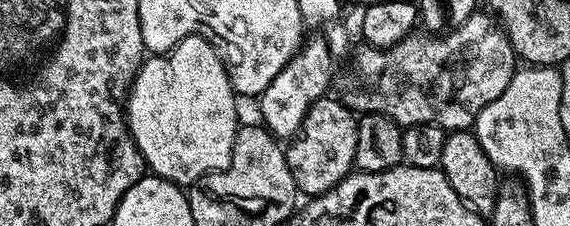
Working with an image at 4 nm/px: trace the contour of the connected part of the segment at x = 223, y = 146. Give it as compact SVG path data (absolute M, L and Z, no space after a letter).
M184 37L174 49L160 55L149 55L142 60L141 70L129 86L124 102L125 124L137 144L148 172L171 183L188 187L209 173L220 173L231 163L235 139L239 128L237 121L238 94L229 82L229 71L221 54L205 37Z

